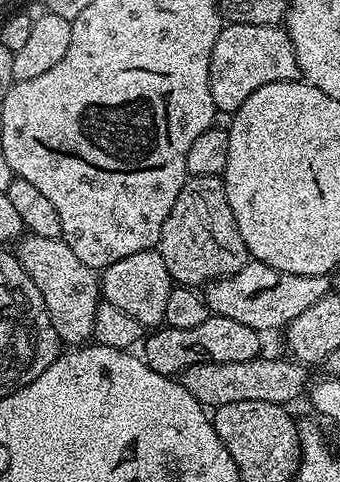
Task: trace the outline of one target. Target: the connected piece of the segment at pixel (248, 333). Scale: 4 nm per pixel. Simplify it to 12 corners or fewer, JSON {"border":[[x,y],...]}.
{"border":[[213,314],[189,330],[162,326],[140,355],[161,376],[200,362],[248,362],[263,337]]}

